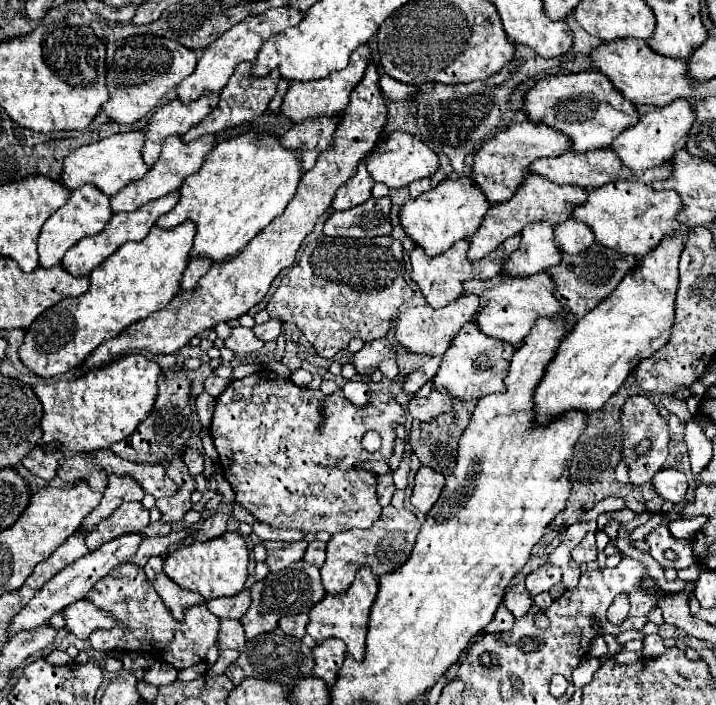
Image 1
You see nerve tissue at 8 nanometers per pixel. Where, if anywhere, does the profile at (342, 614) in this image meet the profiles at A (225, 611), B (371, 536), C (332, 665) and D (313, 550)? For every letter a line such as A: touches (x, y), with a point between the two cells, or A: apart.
A: apart
B: touches (354, 579)
C: touches (336, 638)
D: apart

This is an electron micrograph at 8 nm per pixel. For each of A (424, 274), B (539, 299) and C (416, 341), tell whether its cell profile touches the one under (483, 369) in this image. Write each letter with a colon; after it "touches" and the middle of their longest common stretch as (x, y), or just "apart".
A: apart
B: touches (492, 336)
C: touches (456, 335)

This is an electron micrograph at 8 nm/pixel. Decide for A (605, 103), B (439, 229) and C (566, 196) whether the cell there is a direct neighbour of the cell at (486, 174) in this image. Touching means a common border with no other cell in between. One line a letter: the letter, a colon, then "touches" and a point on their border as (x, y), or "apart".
A: touches (553, 128)
B: touches (478, 190)
C: touches (513, 192)

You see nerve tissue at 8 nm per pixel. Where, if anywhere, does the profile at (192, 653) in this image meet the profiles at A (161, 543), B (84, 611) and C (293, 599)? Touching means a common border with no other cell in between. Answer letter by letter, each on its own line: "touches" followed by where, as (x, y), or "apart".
A: touches (135, 564)
B: touches (106, 610)
C: apart

